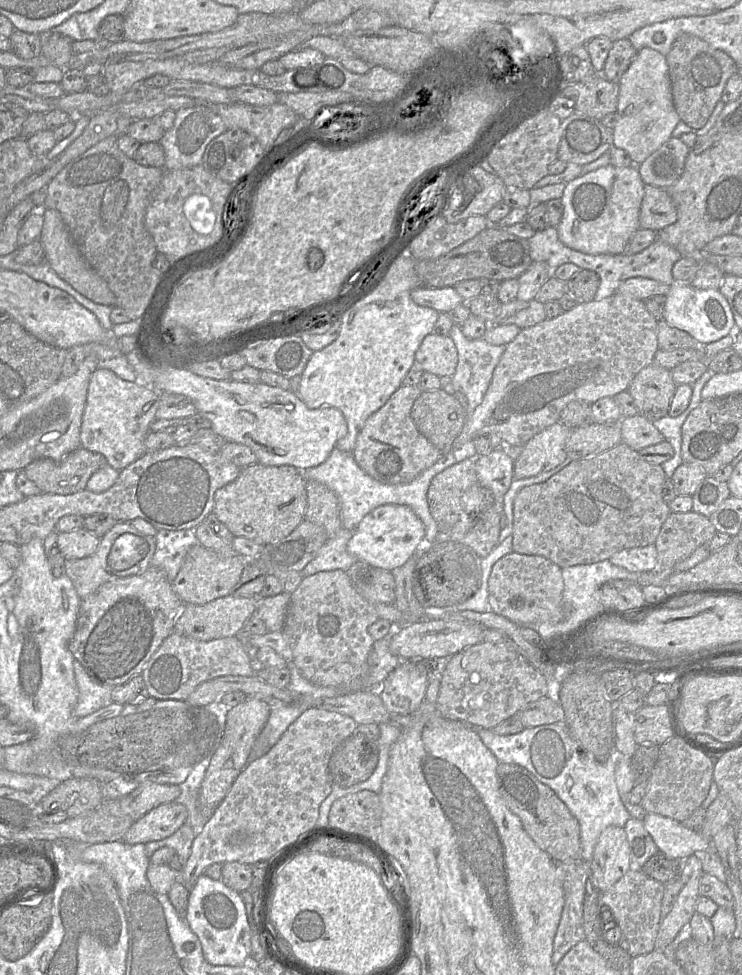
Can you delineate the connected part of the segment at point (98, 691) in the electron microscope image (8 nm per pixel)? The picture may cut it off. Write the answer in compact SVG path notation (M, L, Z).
M74 658L74 673L78 687L78 702L74 716L82 718L109 705L113 687L100 685L93 681L83 665Z

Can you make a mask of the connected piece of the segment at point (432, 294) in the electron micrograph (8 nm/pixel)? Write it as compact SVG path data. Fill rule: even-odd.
M420 286L411 291L415 304L432 308L439 313L448 313L459 304L466 303L454 287L427 288Z

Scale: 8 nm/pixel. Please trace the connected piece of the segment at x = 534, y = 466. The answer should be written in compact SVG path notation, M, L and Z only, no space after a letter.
M560 421L527 441L514 455L514 478L525 479L549 471L566 459L569 428Z

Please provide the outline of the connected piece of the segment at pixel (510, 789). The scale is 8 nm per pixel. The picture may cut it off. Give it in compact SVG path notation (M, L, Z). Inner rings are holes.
M500 762L496 774L499 791L507 807L519 817L524 830L535 844L556 862L581 859L579 823L555 792L516 764Z

